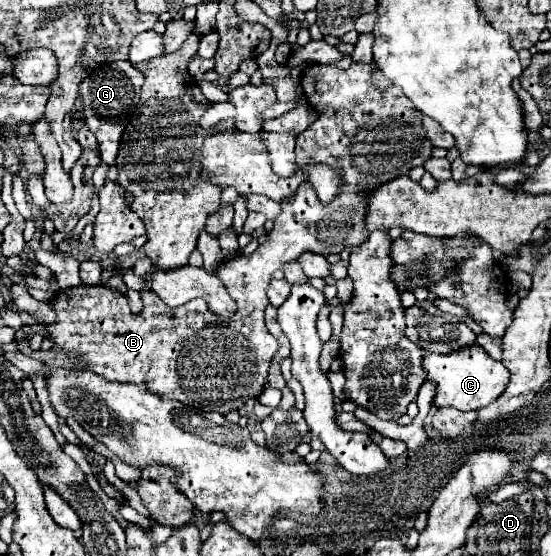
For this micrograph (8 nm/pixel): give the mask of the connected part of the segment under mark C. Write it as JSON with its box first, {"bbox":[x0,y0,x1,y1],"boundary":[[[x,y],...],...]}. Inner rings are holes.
{"bbox":[421,345,509,411],"boundary":[[[469,345],[467,349],[457,349],[447,355],[429,353],[421,359],[421,367],[427,381],[435,385],[435,407],[455,407],[459,411],[477,411],[491,405],[507,387],[509,373],[501,361],[495,361],[481,345]]]}

